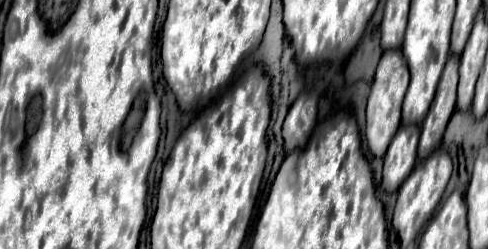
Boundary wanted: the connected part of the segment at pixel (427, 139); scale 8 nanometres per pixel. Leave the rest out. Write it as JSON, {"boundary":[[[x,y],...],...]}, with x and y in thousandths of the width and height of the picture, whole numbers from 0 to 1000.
{"boundary":[[[922,217],[906,289],[906,313],[898,329],[893,386],[885,402],[885,426],[865,490],[865,538],[857,570],[857,635],[869,643],[902,570],[910,514],[918,498],[922,458],[934,426],[934,337],[939,337],[939,257],[943,241]]]}

